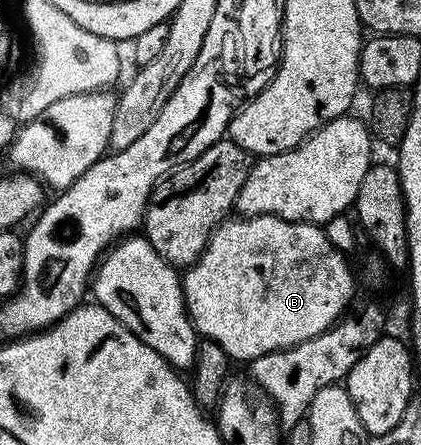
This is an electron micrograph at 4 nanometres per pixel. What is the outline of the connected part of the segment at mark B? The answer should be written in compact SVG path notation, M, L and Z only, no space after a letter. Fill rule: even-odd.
M278 216L227 218L214 229L197 264L181 277L186 312L199 337L211 340L228 353L231 361L249 362L260 354L283 352L316 334L324 334L347 315L356 289L356 276L346 265L347 257L328 242L317 224L281 220Z

